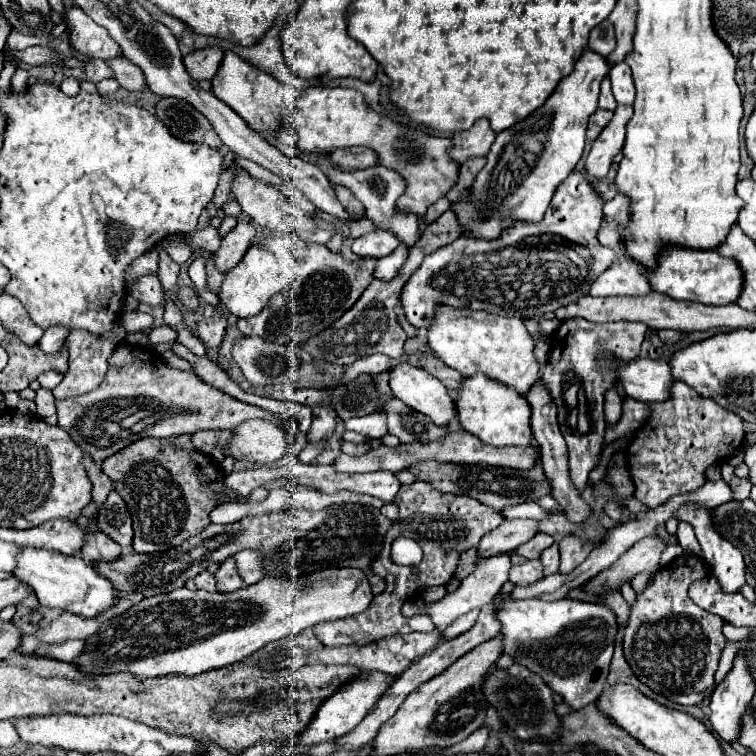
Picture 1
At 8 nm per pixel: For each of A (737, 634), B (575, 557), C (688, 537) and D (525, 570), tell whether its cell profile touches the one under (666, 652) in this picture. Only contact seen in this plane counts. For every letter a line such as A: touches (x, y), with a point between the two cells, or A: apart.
A: touches (722, 632)
B: apart
C: touches (692, 553)
D: apart

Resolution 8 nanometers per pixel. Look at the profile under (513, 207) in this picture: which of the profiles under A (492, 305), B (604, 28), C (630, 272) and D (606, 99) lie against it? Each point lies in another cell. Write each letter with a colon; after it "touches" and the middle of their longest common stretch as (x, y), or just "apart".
A: touches (521, 222)
B: touches (595, 52)
C: apart
D: touches (599, 90)

